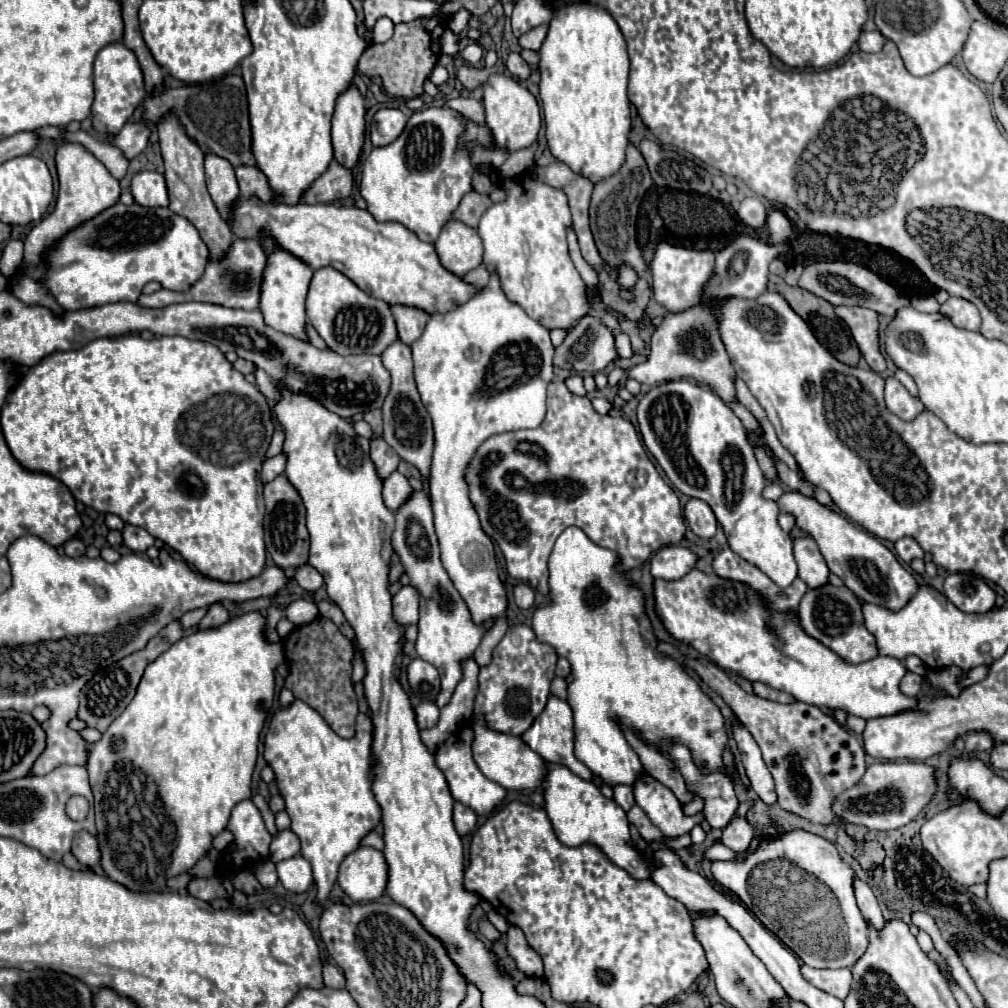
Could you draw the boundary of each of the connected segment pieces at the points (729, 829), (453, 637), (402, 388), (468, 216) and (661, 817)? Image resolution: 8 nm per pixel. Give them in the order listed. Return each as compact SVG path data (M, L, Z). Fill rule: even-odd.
M736 815L722 831L722 843L730 847L732 851L746 851L750 847L750 841L754 839L754 827L748 823L746 817Z
M414 491L414 495L398 509L396 513L396 527L392 533L392 547L404 565L406 575L410 577L410 585L420 595L420 619L418 619L418 639L416 639L416 653L420 659L432 663L442 681L442 689L438 693L436 705L442 709L450 703L456 685L462 679L462 663L474 657L476 647L480 645L482 637L494 627L496 619L486 619L482 623L474 623L470 609L466 607L464 599L456 591L454 583L450 581L446 569L440 563L440 549L438 539L434 533L432 521L432 507L426 491ZM442 597L448 597L450 603L446 609L442 607Z
M396 339L386 351L380 355L384 367L392 375L388 397L382 405L382 419L384 419L384 435L382 439L410 465L414 465L422 477L428 477L430 471L430 459L434 449L434 433L432 433L432 419L426 411L426 407L420 401L420 395L416 391L414 373L412 373L412 355L410 347L404 345L400 339Z
M470 191L470 193L466 193L466 195L462 197L462 201L460 201L458 209L454 211L452 219L462 221L462 223L466 223L468 227L478 227L480 215L482 215L490 205L492 205L492 201L490 201L488 195L480 195L480 193L476 193L476 191Z
M654 779L636 783L634 797L636 805L640 805L648 819L668 837L680 837L702 821L700 813L694 817L684 817L682 803L676 799L676 795Z

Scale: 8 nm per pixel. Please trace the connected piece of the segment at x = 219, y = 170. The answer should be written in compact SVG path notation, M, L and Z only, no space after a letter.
M206 155L204 169L206 169L208 193L212 195L212 201L218 207L218 211L222 213L222 217L230 223L232 221L232 205L240 197L238 183L234 177L234 167L230 165L230 161L226 161L218 155Z

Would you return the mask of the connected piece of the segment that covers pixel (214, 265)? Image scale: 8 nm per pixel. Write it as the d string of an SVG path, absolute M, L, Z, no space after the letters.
M234 239L232 245L224 251L220 259L210 259L204 275L190 287L186 293L176 293L168 289L160 289L152 295L140 295L138 305L140 307L166 307L172 303L184 303L184 301L204 301L204 303L216 303L222 307L232 307L232 309L258 309L260 303L260 285L262 285L262 271L266 267L268 255L260 247L258 241L244 241L244 239Z

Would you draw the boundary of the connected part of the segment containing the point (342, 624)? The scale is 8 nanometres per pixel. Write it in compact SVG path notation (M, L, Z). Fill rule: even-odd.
M320 601L318 603L318 611L320 611L320 615L322 617L326 617L326 619L330 619L348 639L354 639L354 629L350 627L350 623L346 621L346 617L344 617L344 613L340 611L340 607L336 605L336 603L330 603L330 601Z

